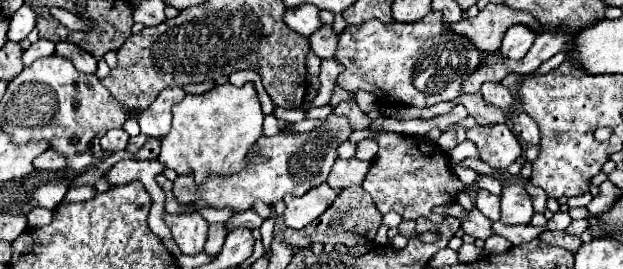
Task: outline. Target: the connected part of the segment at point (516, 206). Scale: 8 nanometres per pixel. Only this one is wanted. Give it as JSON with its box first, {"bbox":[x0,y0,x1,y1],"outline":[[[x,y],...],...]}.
{"bbox":[500,184,534,224],"outline":[[[506,184],[500,196],[500,210],[504,224],[530,224],[534,214],[532,200],[520,184]]]}

